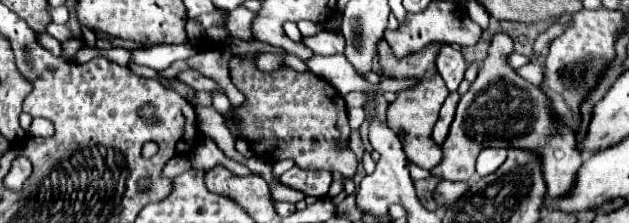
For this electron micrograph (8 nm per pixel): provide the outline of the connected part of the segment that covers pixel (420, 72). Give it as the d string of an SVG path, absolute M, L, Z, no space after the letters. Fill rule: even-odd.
M379 40L379 44L377 44L379 66L381 66L383 78L391 78L391 80L413 78L413 80L417 80L415 86L397 92L395 94L397 98L393 102L389 102L389 106L387 106L387 126L403 140L403 150L405 150L407 158L413 164L417 164L419 168L425 168L425 170L431 170L443 158L441 148L431 140L431 130L433 130L433 126L439 118L441 104L449 96L449 90L447 90L443 78L437 72L437 66L435 66L435 60L437 60L441 46L443 44L427 44L427 48L423 48L423 52L419 52L415 56L405 56L403 60L395 60L391 46L385 40Z

